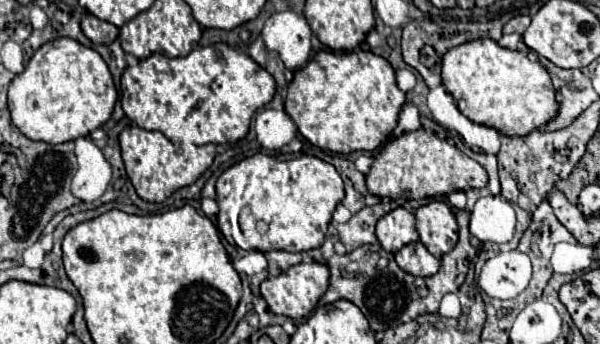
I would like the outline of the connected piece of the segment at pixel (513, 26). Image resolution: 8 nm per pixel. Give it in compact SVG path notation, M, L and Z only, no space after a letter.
M515 16L515 18L511 18L511 20L503 26L503 34L511 34L511 32L523 34L523 32L527 30L529 22L531 22L529 16Z

